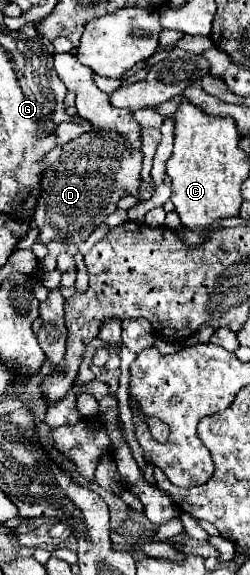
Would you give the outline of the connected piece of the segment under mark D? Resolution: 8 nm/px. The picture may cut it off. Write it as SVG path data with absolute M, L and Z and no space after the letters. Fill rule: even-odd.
M87 131L63 145L61 157L41 177L41 197L37 199L33 221L39 225L39 241L83 243L105 219L117 211L117 201L141 189L143 151L129 153L117 137Z

